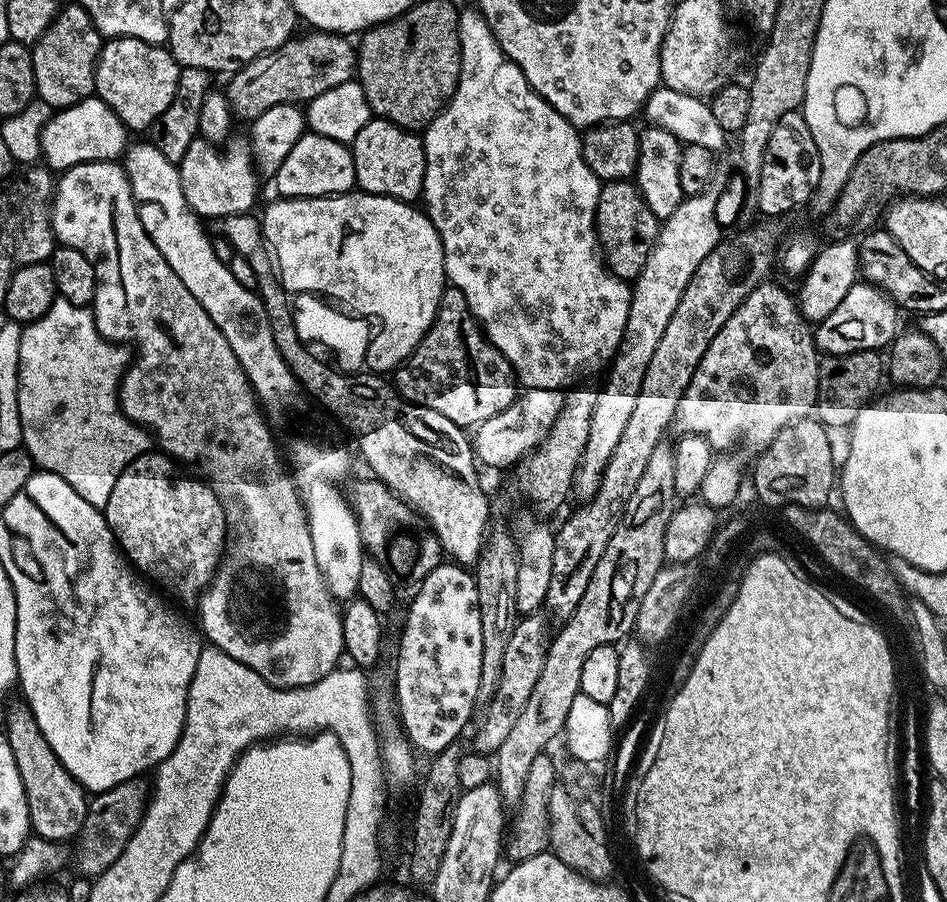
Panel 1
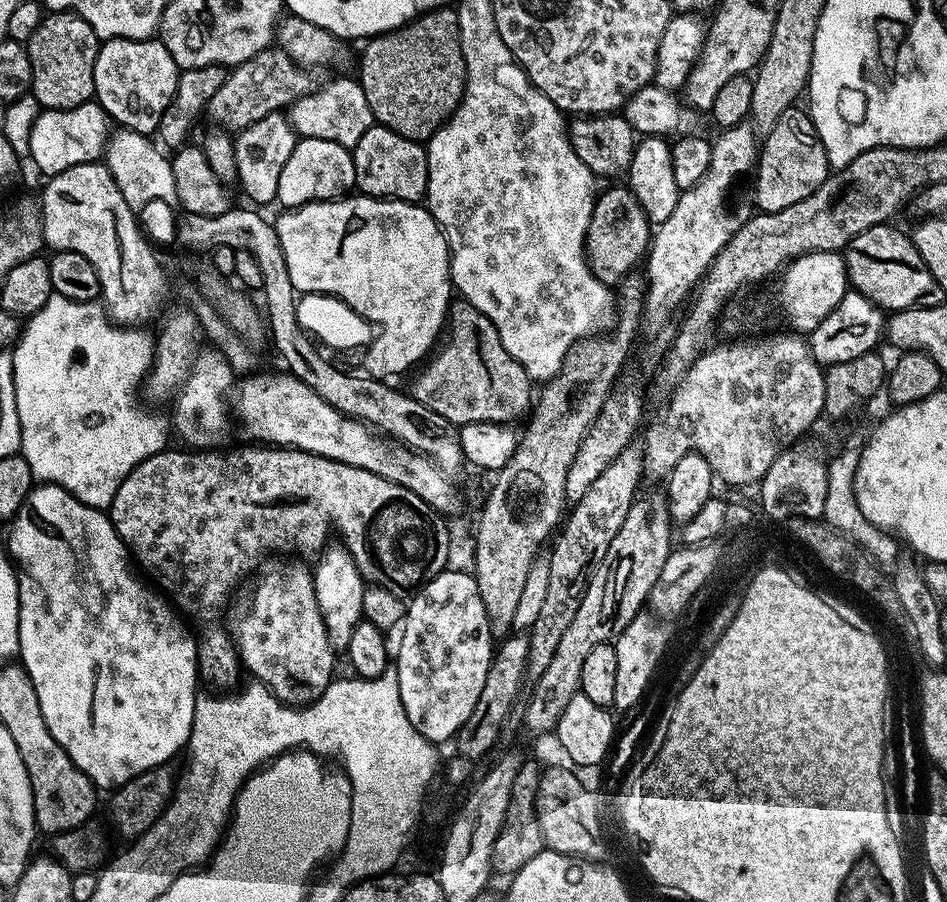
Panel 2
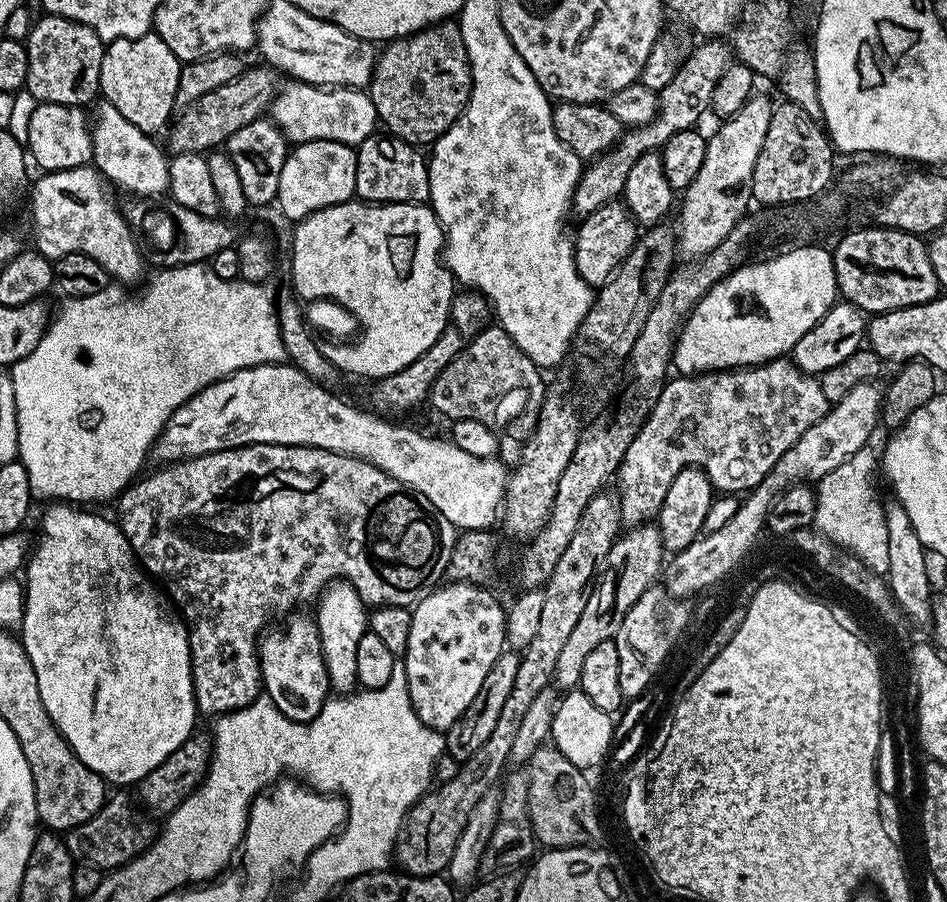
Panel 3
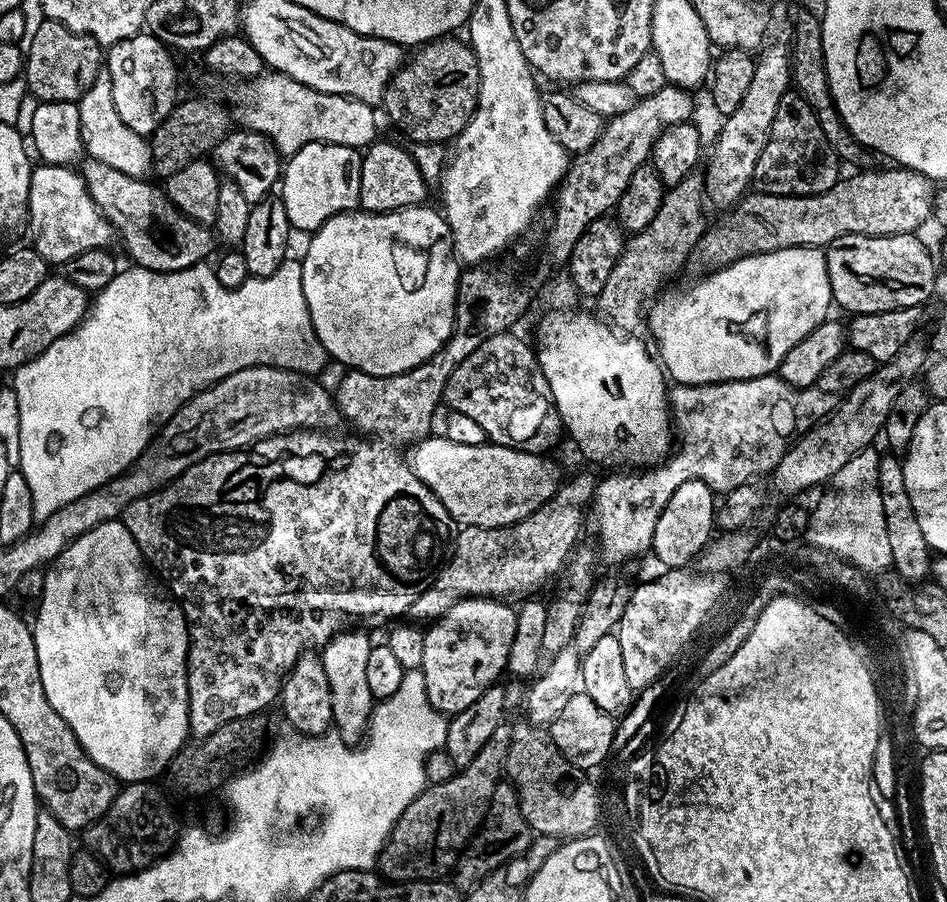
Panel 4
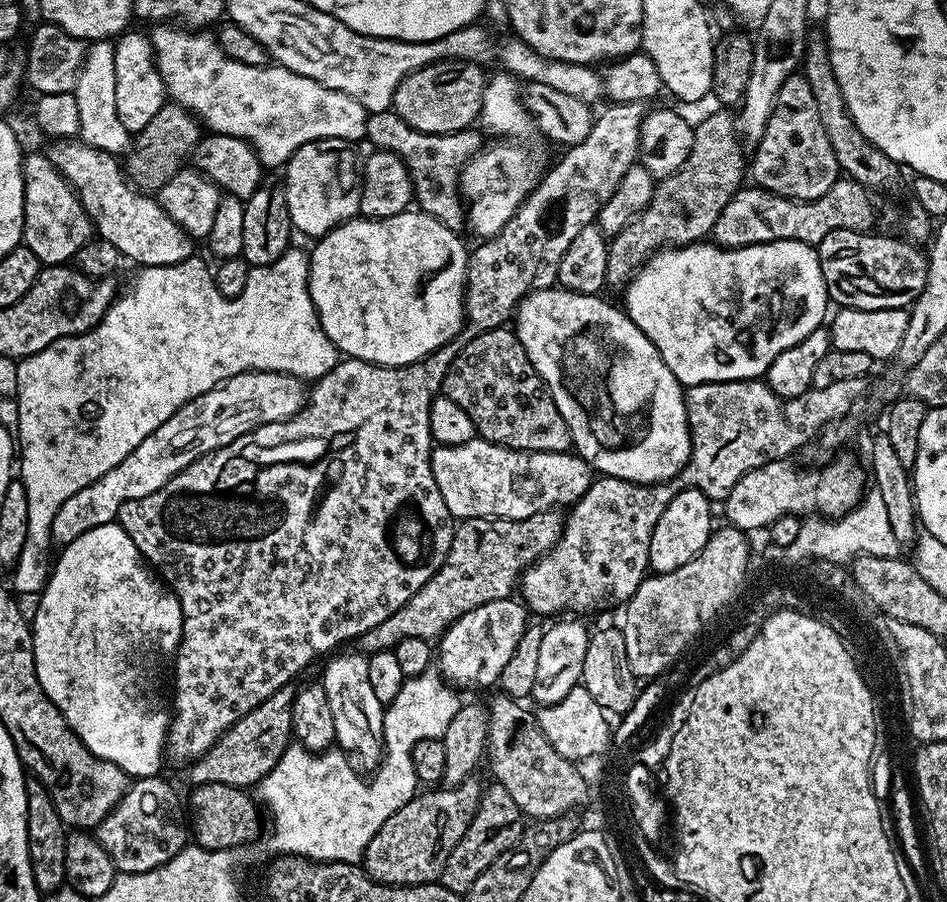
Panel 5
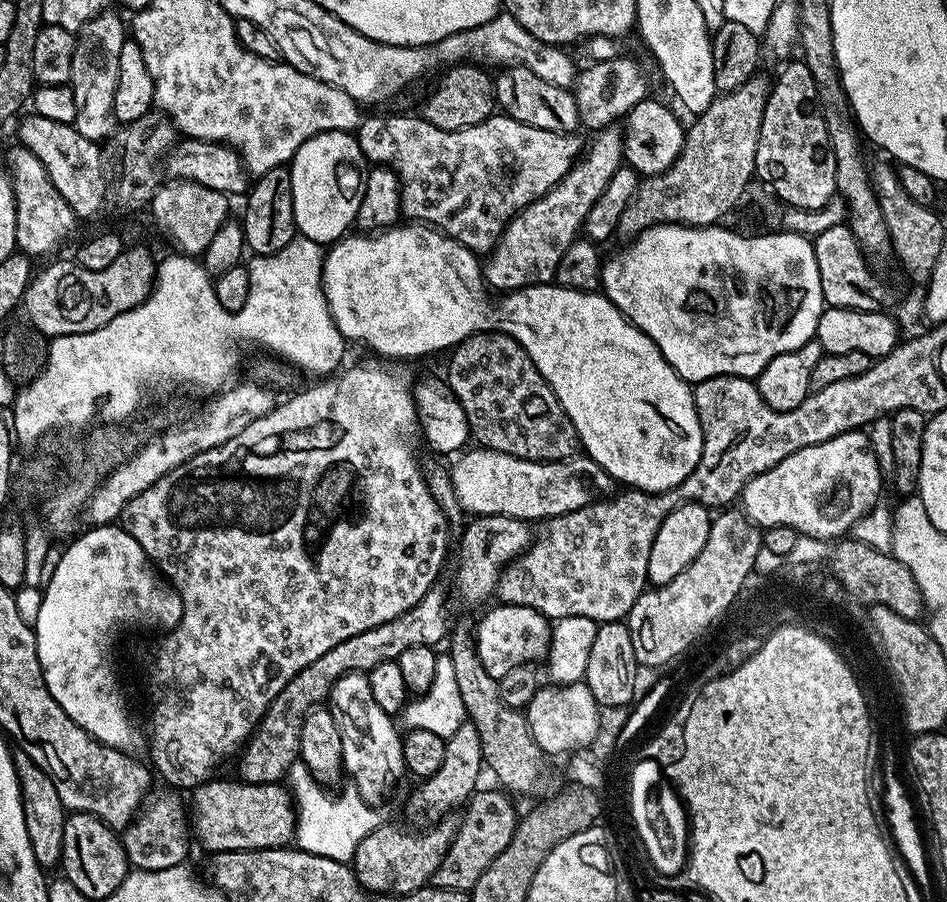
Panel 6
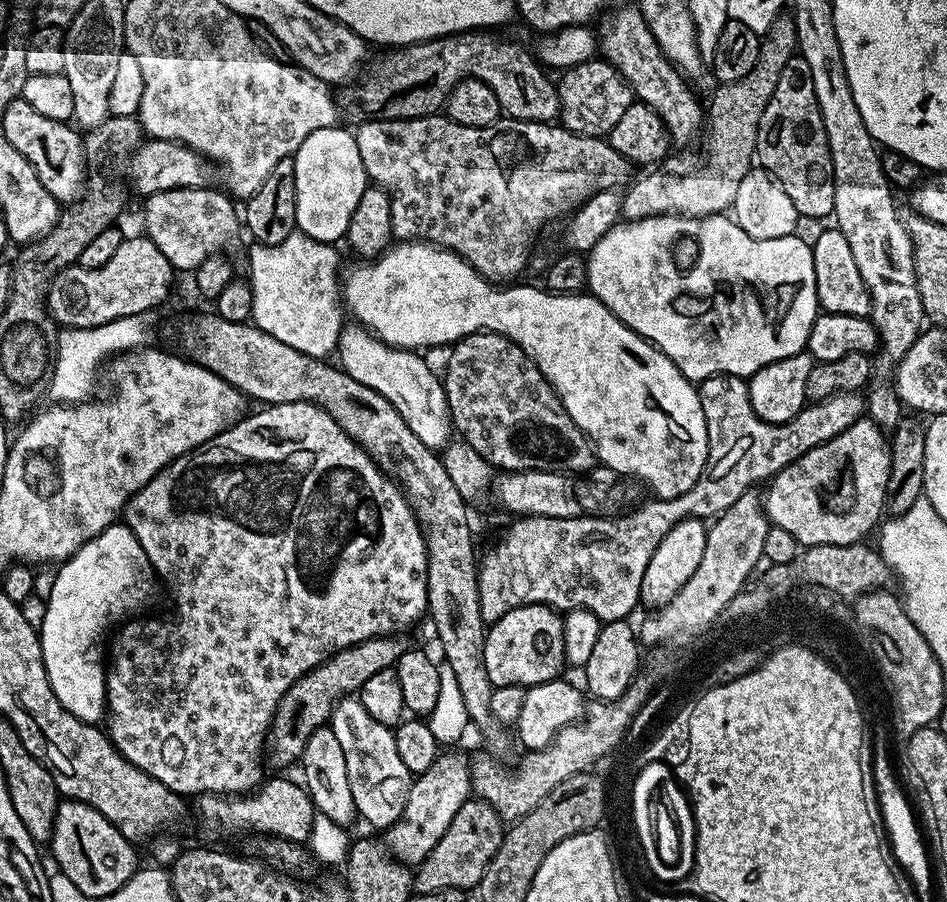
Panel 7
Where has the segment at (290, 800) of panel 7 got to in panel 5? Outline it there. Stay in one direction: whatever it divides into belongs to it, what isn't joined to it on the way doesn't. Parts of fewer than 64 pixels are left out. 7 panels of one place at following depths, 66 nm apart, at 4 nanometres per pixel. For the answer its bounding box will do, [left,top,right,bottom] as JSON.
[188,783,258,850]

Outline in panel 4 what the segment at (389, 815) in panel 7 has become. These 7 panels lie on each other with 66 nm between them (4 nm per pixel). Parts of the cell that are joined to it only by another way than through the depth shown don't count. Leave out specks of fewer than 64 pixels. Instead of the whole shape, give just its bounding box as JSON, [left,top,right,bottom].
[319,631,374,742]

